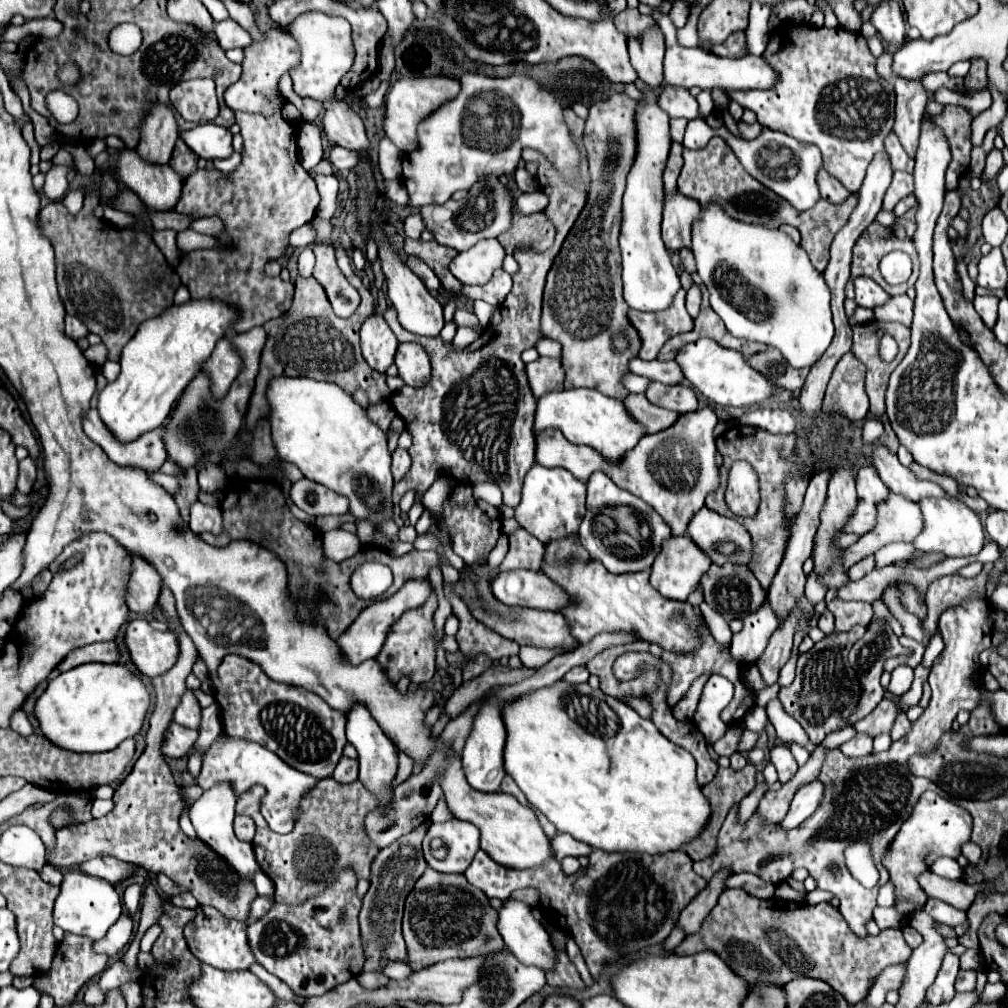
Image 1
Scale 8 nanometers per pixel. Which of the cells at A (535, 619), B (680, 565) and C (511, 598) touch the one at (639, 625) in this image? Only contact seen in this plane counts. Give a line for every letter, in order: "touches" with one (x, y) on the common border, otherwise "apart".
A: touches (569, 627)
B: touches (660, 592)
C: touches (559, 586)

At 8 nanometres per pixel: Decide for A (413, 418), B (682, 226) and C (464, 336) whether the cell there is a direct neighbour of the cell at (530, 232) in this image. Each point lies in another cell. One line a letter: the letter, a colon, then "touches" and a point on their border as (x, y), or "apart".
A: touches (546, 248)
B: apart
C: apart

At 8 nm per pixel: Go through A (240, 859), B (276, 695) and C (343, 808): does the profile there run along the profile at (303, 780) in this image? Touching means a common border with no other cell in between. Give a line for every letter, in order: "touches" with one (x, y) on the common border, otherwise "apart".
A: touches (226, 783)
B: touches (273, 752)
C: touches (263, 815)

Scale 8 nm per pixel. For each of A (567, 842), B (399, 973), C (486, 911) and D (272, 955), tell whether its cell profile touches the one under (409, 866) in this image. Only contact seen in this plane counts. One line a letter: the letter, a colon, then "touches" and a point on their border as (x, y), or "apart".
A: apart
B: touches (393, 961)
C: touches (402, 914)
D: touches (360, 935)

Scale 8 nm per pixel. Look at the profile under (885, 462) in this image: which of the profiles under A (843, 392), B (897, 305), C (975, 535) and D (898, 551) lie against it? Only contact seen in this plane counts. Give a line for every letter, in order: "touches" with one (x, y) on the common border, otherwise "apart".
A: apart
B: apart
C: touches (934, 497)
D: apart

